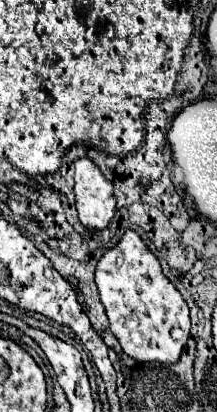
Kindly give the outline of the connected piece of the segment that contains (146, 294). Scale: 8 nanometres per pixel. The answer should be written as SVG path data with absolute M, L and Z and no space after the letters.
M126 230L120 242L100 258L96 284L110 320L110 330L130 358L162 364L180 360L190 338L190 308L174 284L162 274L158 258L134 230Z

